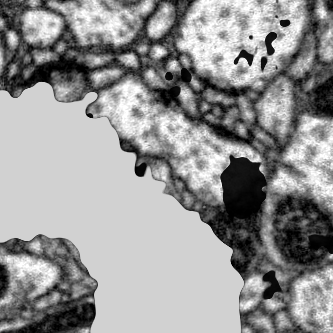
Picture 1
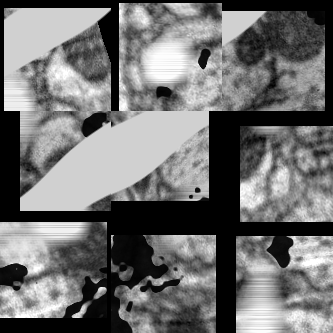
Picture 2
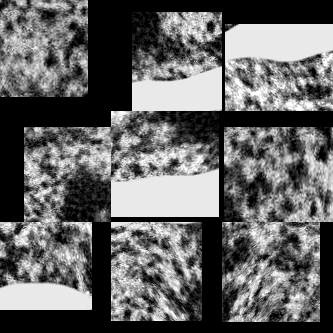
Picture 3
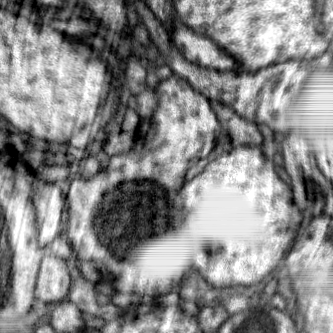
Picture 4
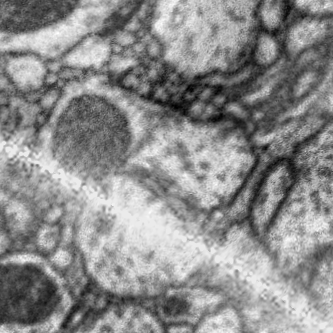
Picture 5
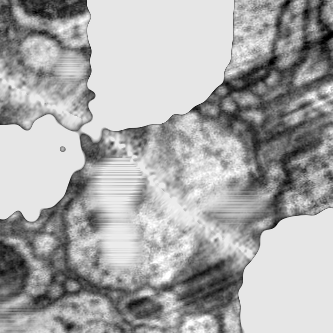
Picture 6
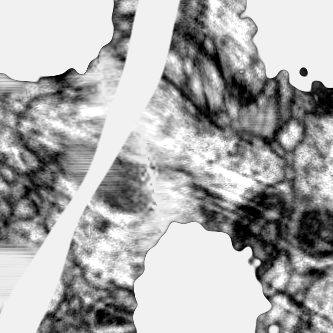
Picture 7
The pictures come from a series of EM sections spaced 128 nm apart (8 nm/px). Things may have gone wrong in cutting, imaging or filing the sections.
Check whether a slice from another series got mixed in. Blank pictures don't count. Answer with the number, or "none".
3

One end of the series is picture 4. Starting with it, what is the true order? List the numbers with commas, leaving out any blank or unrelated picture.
4, 5, 6, 2, 7, 1

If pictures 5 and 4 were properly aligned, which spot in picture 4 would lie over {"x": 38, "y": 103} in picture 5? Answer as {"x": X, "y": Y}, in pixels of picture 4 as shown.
{"x": 79, "y": 276}

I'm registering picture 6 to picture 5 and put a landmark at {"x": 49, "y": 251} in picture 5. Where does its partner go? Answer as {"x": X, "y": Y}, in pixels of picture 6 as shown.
{"x": 35, "y": 234}

